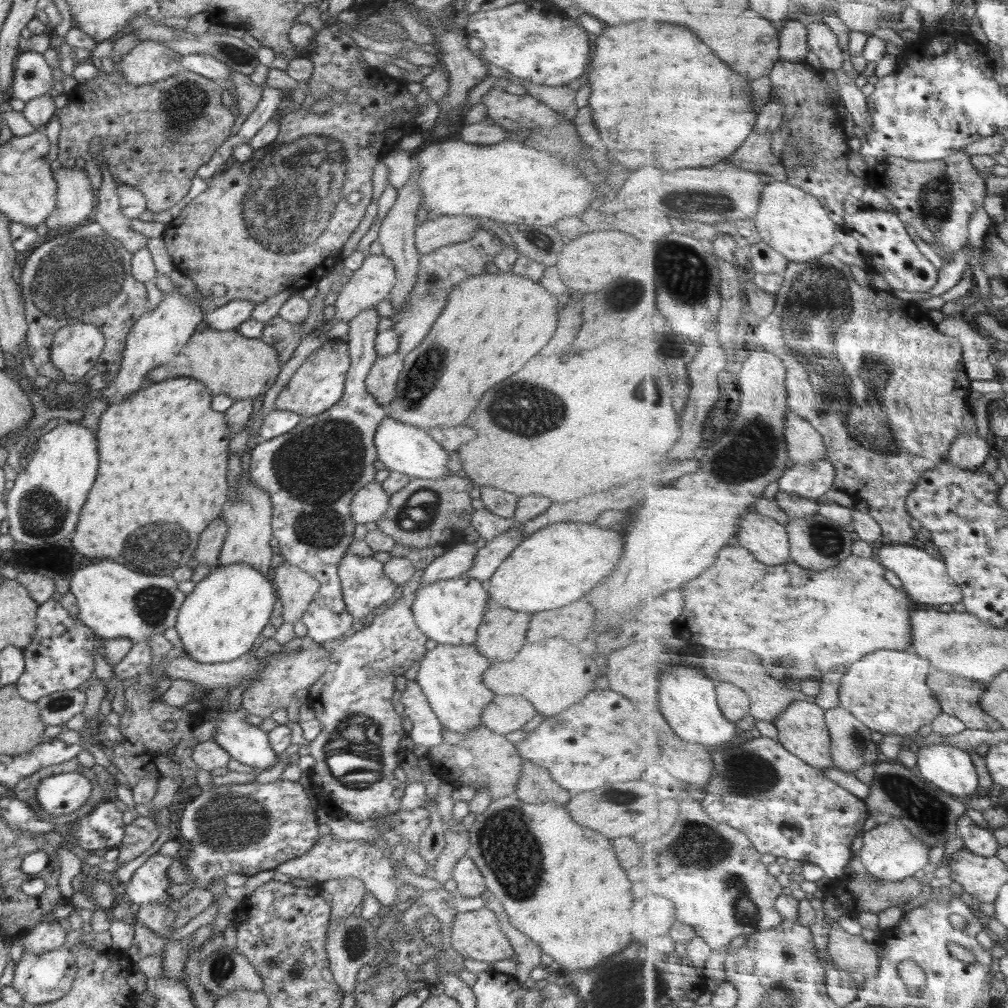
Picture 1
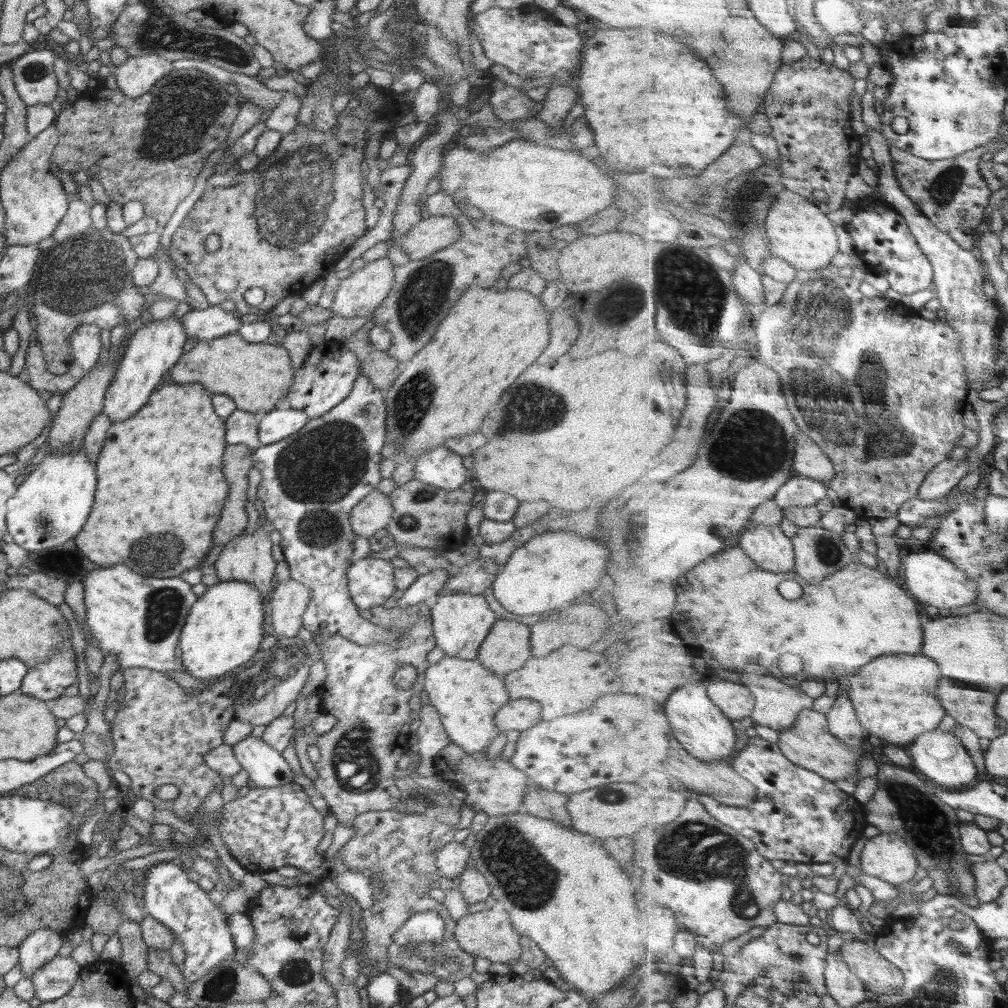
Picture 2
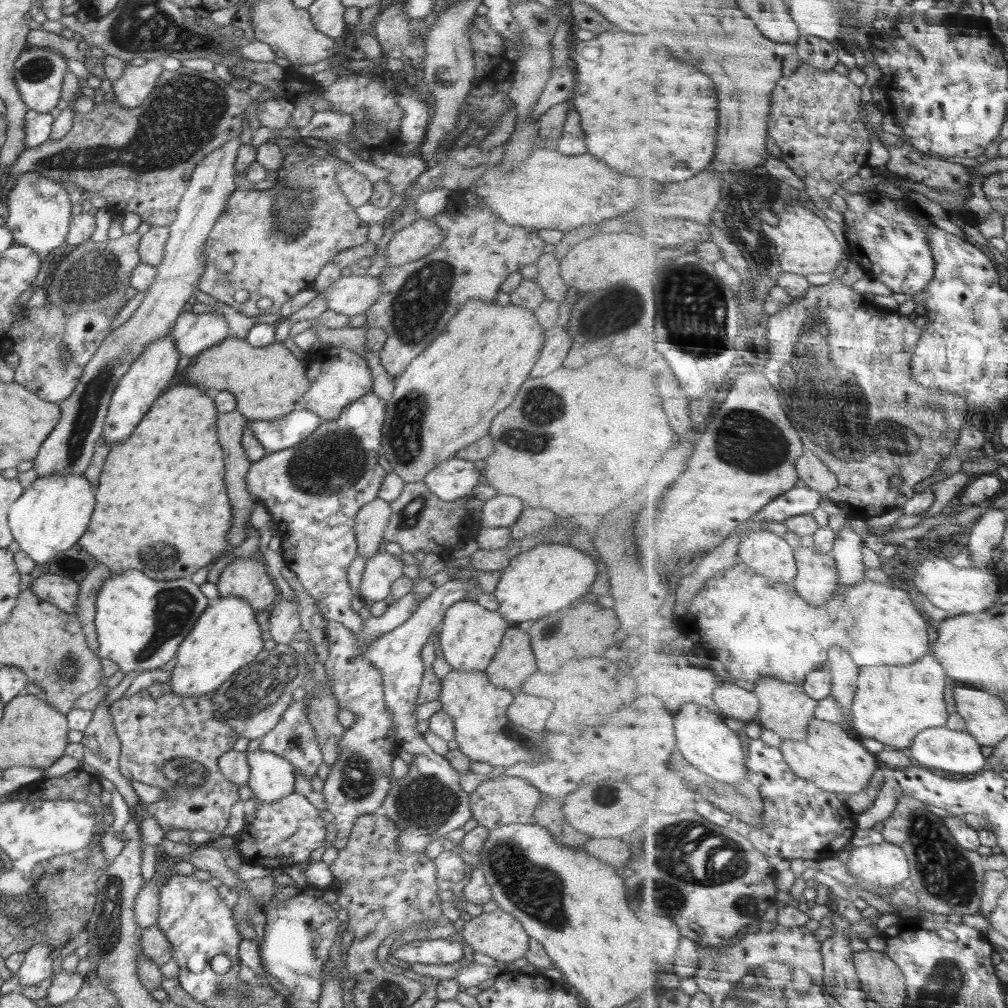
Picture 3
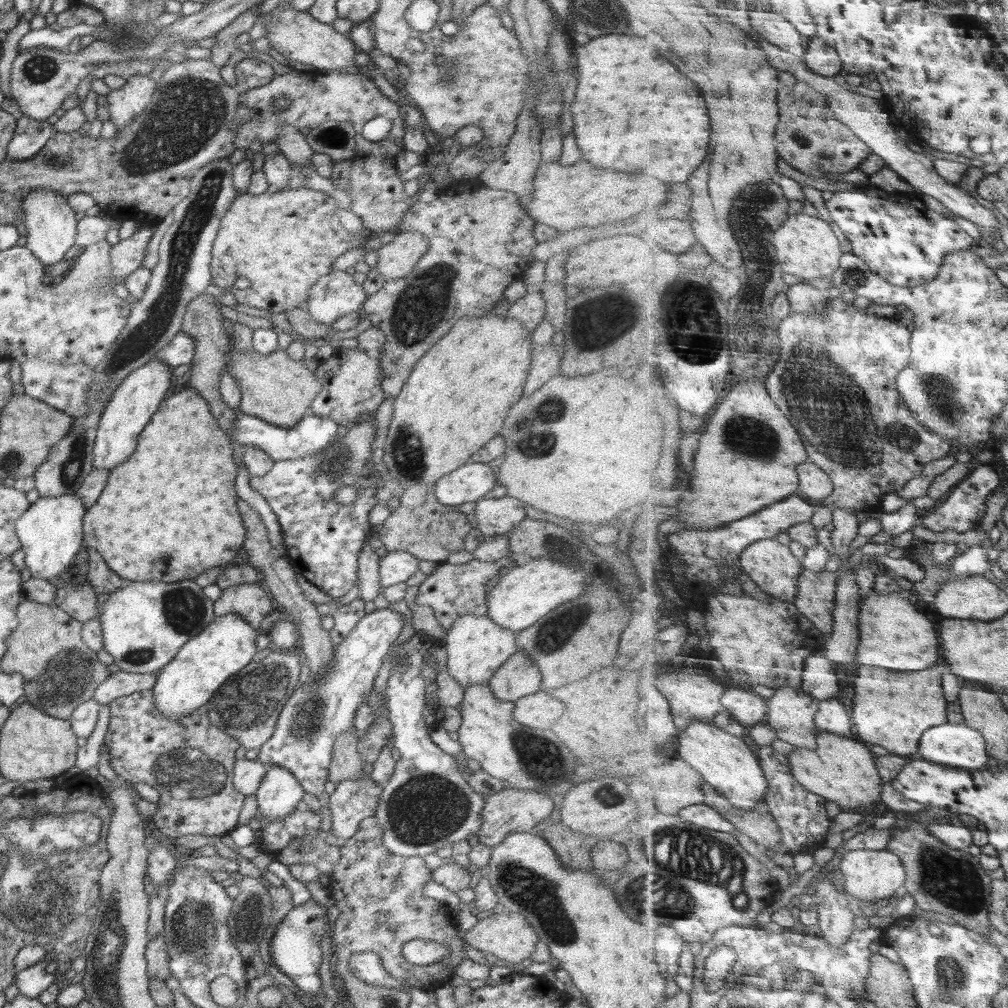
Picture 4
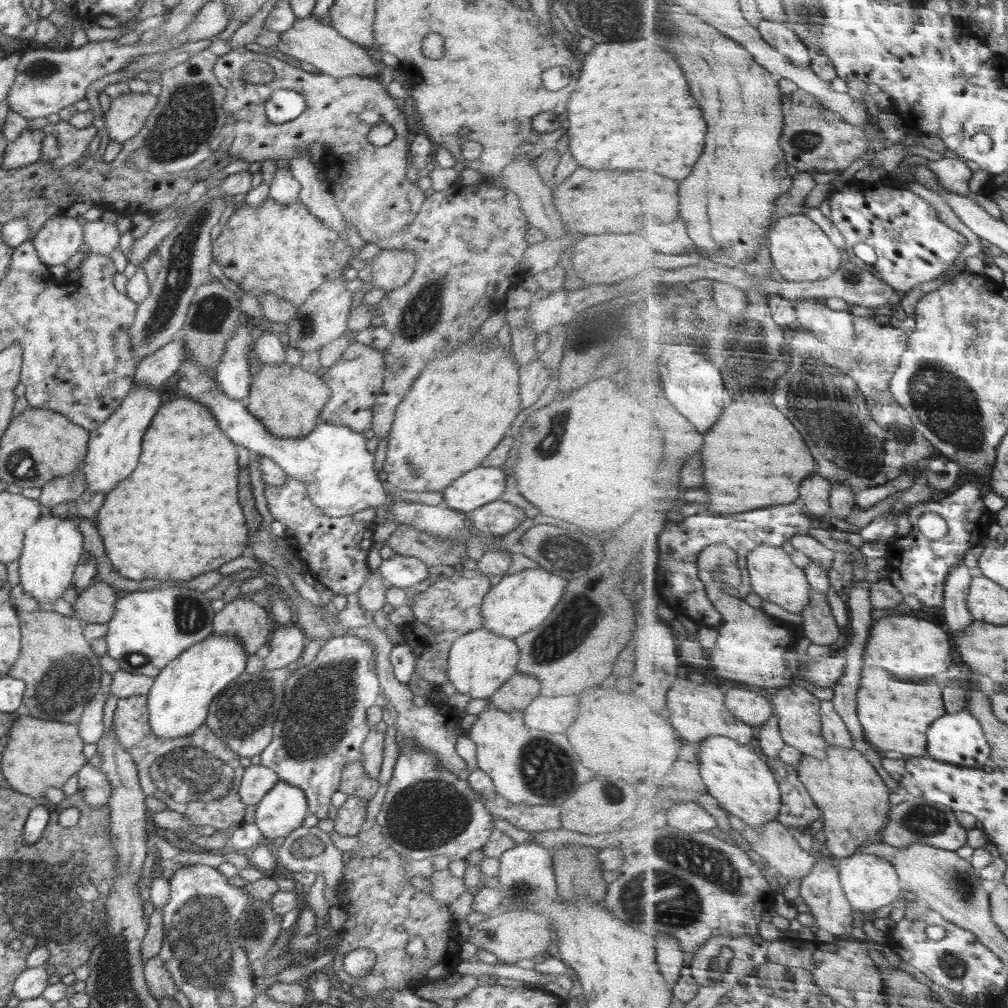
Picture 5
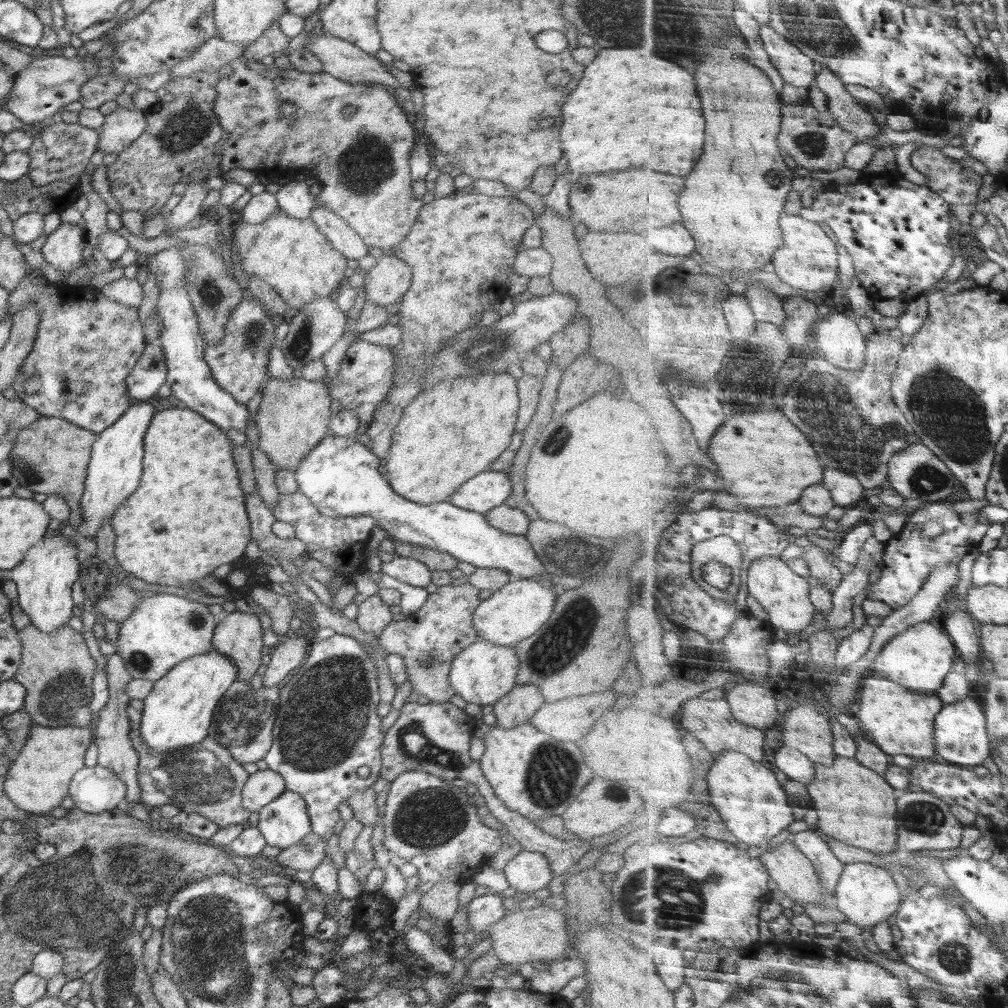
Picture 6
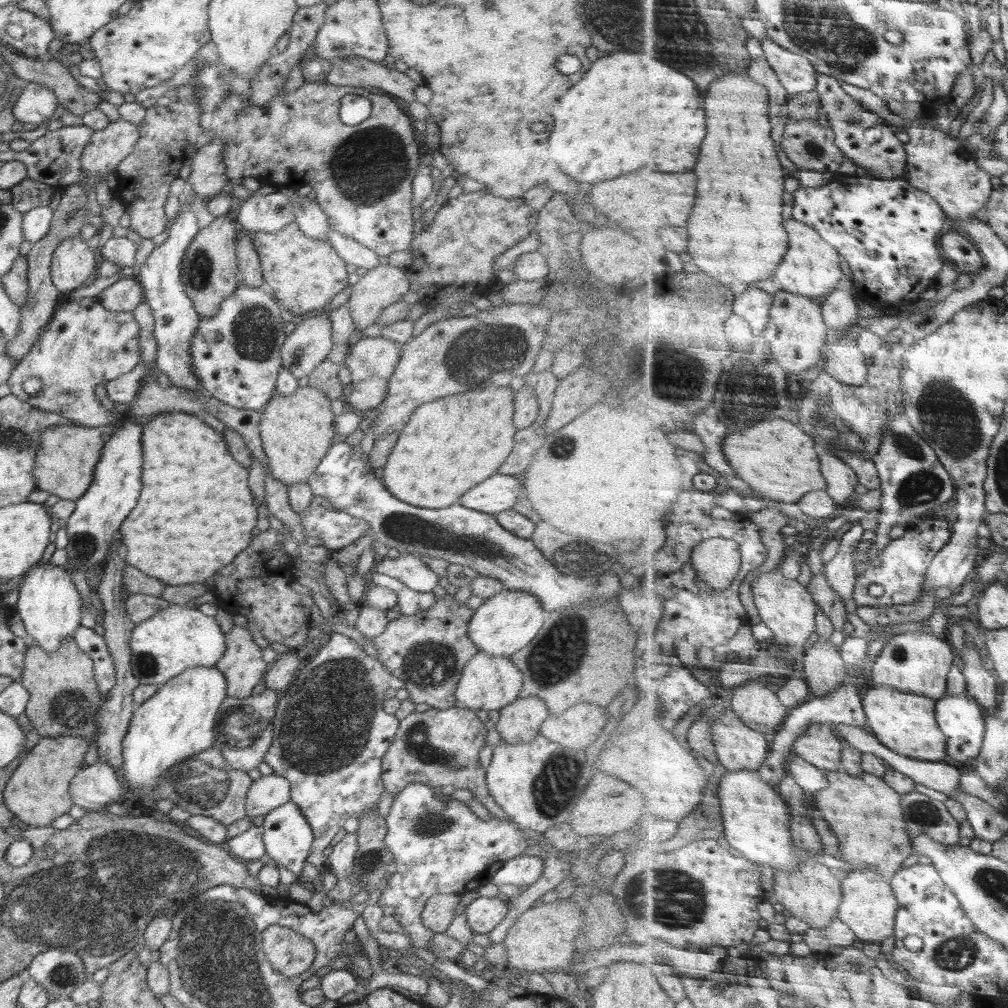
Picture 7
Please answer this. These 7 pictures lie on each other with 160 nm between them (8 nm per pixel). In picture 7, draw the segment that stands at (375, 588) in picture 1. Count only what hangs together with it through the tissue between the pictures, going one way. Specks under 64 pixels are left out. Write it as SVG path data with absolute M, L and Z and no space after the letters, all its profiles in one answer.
M401 554L400 557L384 557L382 562L374 563L376 576L386 575L403 582L416 592L432 593L438 586L439 576L416 555Z

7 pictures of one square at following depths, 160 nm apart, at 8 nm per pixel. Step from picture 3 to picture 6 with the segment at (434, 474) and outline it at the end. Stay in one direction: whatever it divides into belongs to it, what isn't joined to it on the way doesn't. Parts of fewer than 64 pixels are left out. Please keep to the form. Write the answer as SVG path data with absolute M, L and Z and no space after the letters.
M482 471L460 485L449 502L460 508L484 514L506 502L512 494L510 476L502 471Z

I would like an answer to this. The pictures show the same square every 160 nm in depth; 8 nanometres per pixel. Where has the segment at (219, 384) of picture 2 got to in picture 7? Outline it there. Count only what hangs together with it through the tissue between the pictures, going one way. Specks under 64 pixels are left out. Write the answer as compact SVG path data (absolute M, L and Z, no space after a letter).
M307 385L298 387L290 396L275 392L260 412L262 417L258 428L271 475L287 487L306 483L336 434L331 400L321 390Z

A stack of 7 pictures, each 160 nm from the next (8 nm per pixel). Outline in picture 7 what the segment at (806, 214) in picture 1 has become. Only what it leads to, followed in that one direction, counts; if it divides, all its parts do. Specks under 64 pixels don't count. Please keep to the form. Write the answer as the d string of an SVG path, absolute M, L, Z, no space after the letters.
M801 220L785 221L791 238L791 247L780 264L776 276L784 284L782 290L812 298L828 298L838 290L843 280L842 255L839 250L828 242L813 226Z

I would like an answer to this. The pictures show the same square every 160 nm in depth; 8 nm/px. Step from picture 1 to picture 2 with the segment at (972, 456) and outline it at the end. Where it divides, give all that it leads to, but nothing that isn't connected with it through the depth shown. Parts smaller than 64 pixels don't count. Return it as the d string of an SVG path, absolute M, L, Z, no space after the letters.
M968 459L945 460L929 474L929 478L925 480L918 497L933 501L948 496L970 473Z

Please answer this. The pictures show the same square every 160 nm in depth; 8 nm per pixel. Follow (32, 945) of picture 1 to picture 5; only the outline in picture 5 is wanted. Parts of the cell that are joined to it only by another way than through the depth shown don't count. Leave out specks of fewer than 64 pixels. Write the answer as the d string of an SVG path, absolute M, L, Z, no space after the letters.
M47 966L28 967L17 976L13 984L13 994L20 1000L41 997L53 979L55 979L55 975Z

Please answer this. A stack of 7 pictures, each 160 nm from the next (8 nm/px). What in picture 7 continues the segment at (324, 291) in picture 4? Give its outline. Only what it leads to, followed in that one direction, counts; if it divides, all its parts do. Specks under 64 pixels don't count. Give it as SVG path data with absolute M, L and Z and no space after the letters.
M326 311L315 312L302 316L302 320L296 325L296 329L286 338L282 344L281 359L286 367L297 379L308 376L316 368L328 353L332 350L332 326Z

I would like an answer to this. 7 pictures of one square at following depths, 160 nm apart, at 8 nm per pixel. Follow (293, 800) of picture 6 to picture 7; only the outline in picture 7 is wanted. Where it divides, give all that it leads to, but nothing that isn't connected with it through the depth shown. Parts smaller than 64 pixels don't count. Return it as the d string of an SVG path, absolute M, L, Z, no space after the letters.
M290 801L278 808L274 808L274 810L270 810L264 816L264 823L261 828L263 829L265 851L271 859L277 862L276 866L284 866L284 868L299 876L311 851L314 836L310 824L306 822L306 818L302 816L302 812L298 810L298 805L294 805Z

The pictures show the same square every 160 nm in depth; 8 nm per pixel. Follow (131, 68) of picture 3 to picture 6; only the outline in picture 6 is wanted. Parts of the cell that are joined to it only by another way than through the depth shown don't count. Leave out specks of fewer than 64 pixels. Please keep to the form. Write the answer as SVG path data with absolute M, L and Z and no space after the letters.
M118 107L105 116L104 124L100 127L102 137L100 137L97 147L105 154L112 152L120 154L128 148L134 140L145 132L147 125L145 112L137 108L129 109Z

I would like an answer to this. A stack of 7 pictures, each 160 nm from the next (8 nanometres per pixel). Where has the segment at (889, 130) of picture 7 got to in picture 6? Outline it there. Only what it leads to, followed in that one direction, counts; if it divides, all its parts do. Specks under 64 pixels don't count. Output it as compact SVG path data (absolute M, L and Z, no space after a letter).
M819 68L817 81L817 86L828 96L828 108L837 116L837 121L846 130L857 134L857 144L880 132L874 114L849 91L837 72Z

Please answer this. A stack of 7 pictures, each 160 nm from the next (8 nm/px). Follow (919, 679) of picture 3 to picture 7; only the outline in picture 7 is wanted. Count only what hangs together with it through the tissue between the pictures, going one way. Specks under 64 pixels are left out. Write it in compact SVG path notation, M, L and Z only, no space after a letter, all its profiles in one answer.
M869 685L863 692L871 732L895 752L920 760L949 760L949 740L937 719L938 701L886 685Z

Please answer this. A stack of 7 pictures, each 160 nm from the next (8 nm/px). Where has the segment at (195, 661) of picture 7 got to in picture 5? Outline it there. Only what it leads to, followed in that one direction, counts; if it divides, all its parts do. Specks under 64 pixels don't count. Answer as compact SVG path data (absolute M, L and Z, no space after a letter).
M190 587L153 588L123 593L107 622L107 652L130 674L155 677L171 660L213 633L214 610L203 592Z

